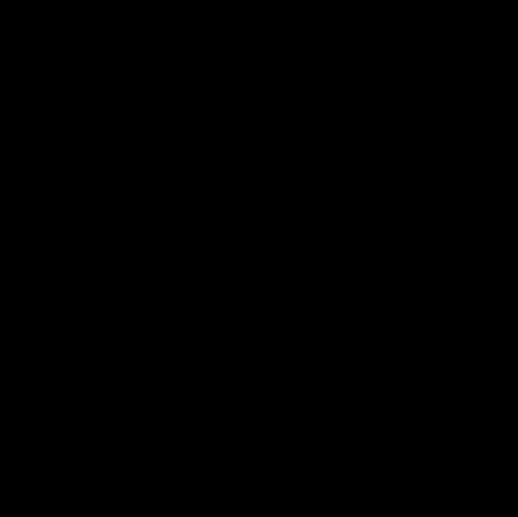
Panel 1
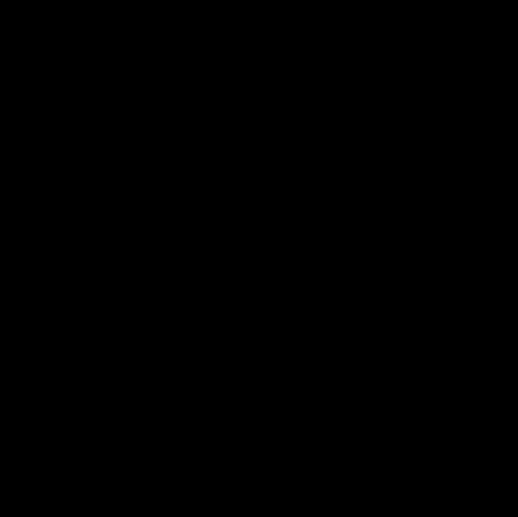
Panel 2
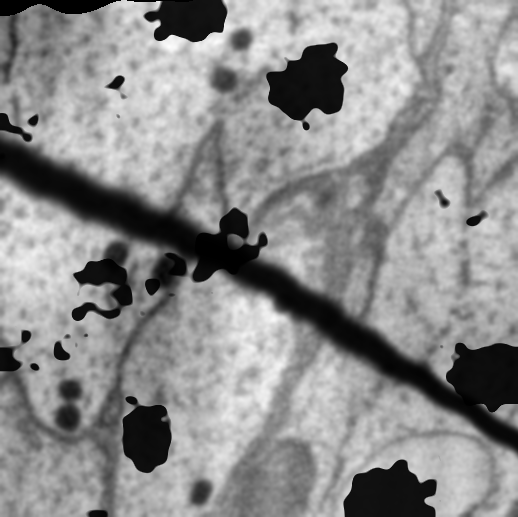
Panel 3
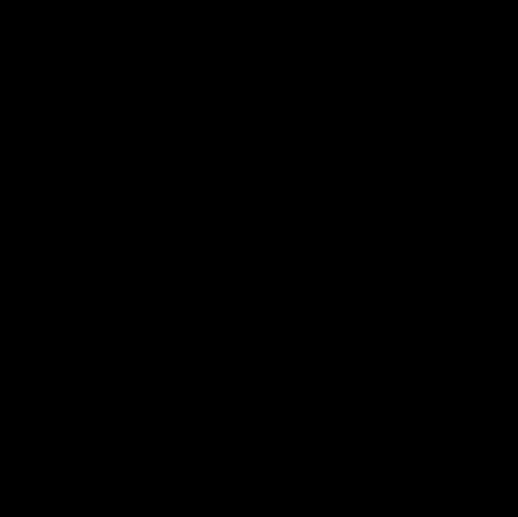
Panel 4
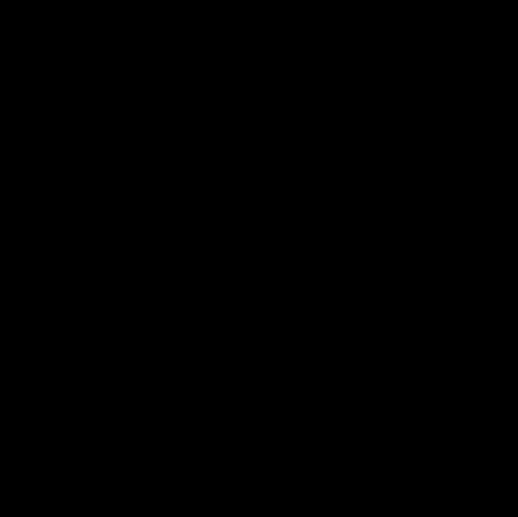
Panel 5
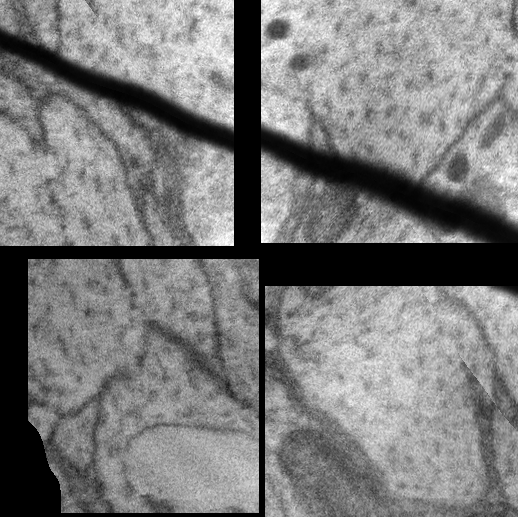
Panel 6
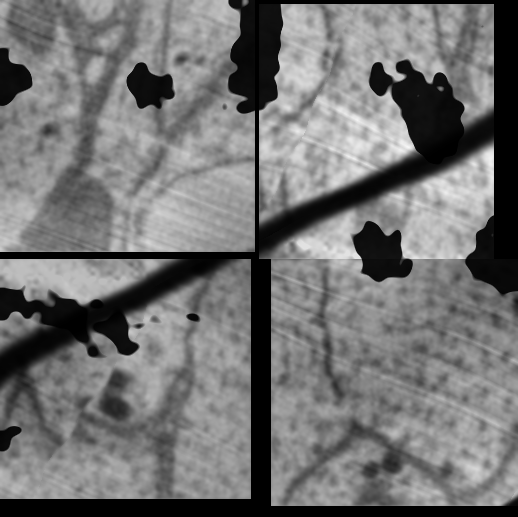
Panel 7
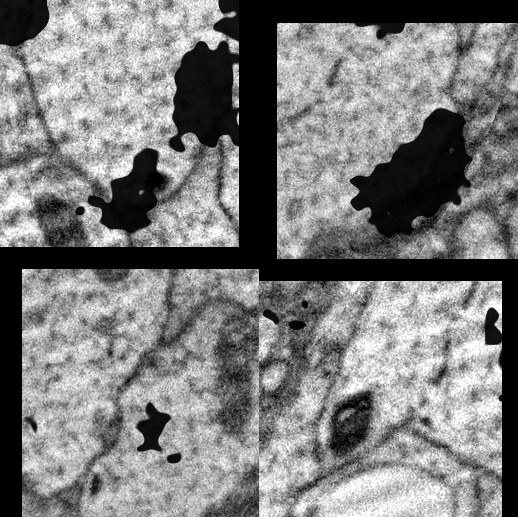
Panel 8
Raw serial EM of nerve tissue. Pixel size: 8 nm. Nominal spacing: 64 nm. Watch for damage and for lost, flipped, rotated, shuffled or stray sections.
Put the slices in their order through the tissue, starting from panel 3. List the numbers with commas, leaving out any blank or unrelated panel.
3, 6, 7, 8

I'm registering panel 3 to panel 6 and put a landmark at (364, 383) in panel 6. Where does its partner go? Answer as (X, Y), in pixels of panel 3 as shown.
(213, 415)

